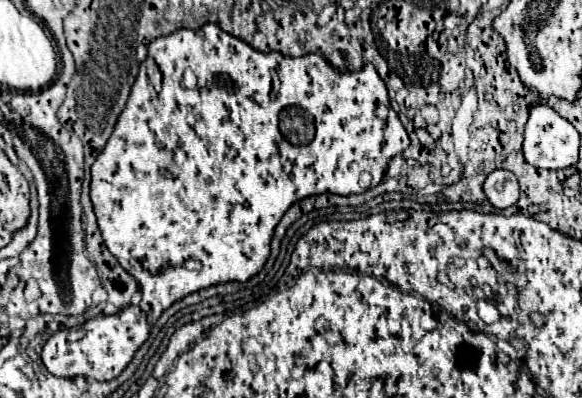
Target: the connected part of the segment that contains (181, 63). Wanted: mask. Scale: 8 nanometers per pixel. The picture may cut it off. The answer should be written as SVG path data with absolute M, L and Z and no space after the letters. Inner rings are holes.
M205 23L203 25L203 37L197 31L191 31L187 28L179 29L171 35L167 35L167 37L159 37L149 45L149 57L153 57L157 61L157 67L161 71L161 89L155 89L155 85L151 83L147 69L143 65L141 73L137 75L137 81L131 87L129 101L127 101L127 105L125 105L125 109L119 117L119 123L115 125L115 131L113 131L107 147L101 151L95 165L91 167L91 177L93 177L93 181L91 181L91 201L95 205L95 215L97 215L97 223L99 223L99 229L103 233L105 245L115 255L119 265L129 275L133 275L137 279L143 297L141 297L139 305L129 305L115 315L99 315L99 317L85 321L79 327L61 329L61 331L53 333L47 339L47 343L43 345L41 357L43 357L47 371L55 377L83 375L83 377L93 377L97 381L111 381L111 379L119 377L121 371L131 363L135 351L147 341L149 331L155 325L155 321L175 301L183 299L189 293L195 293L199 289L205 289L205 287L211 287L211 285L217 285L217 283L247 281L253 275L257 275L261 271L261 267L265 265L267 257L269 257L269 243L271 243L271 237L273 237L277 223L281 221L285 211L295 201L305 199L309 195L321 195L321 193L327 193L327 191L337 193L337 195L363 193L363 189L359 187L359 175L363 171L369 171L371 177L373 177L371 187L379 185L381 179L383 179L383 173L387 171L391 157L409 147L409 135L407 135L405 127L401 125L397 113L391 109L389 97L387 97L387 87L385 87L383 79L379 77L379 73L375 71L375 67L371 63L365 63L361 71L339 71L339 69L331 67L331 63L327 63L325 57L313 55L313 53L307 53L303 57L287 57L279 51L261 53L261 51L255 51L249 43L225 33L217 23ZM185 69L191 69L197 75L197 87L191 89L191 91L181 87L181 75L183 75ZM283 103L303 103L303 107L307 107L307 111L301 105L283 107ZM187 259L201 261L201 269L199 271L185 269L183 263Z

